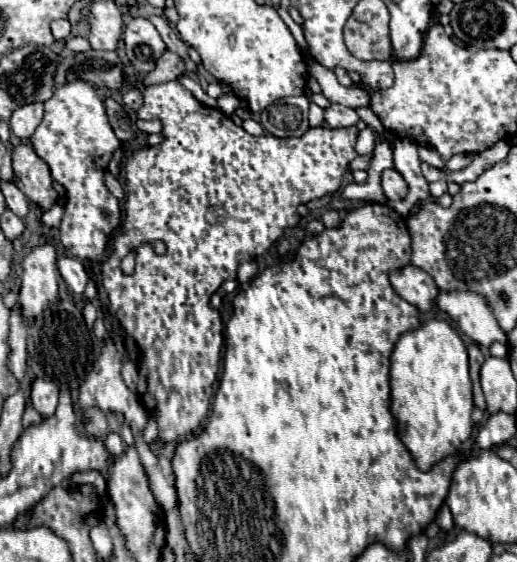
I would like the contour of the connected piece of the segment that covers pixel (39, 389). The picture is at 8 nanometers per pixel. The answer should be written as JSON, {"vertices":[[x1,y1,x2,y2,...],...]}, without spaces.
{"vertices":[[36,378,32,382,32,406,40,412,42,418,52,416,58,406,58,386]]}

